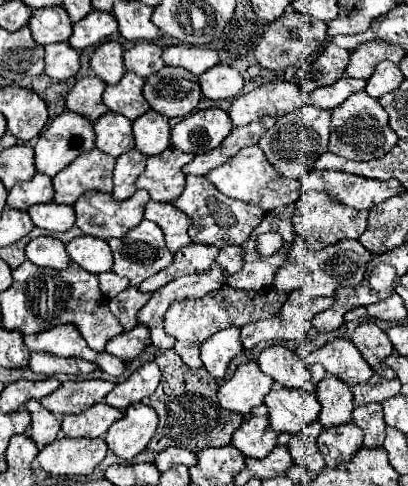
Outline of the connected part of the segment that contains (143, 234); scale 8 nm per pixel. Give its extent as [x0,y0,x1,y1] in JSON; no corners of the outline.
[110,221,174,285]

